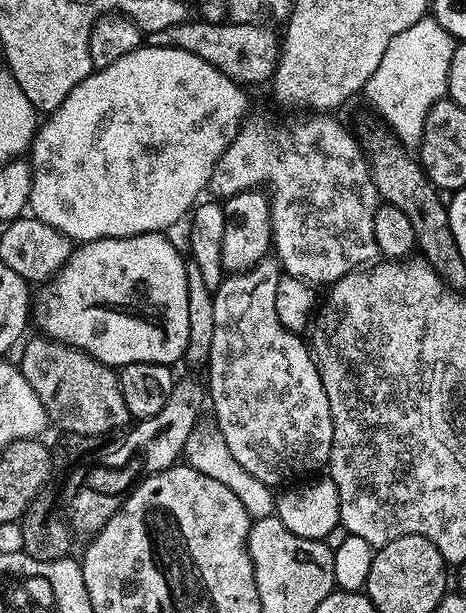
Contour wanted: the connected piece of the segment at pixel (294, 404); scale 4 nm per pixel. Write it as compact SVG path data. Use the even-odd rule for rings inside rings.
M270 257L250 271L230 273L223 278L217 291L213 292L215 332L208 364L208 399L211 404L214 402L212 419L218 424L224 441L228 441L228 453L232 453L252 477L267 485L286 485L306 477L301 475L309 471L318 471L321 467L323 470L329 464L332 449L332 409L328 405L317 362L311 348L302 344L303 336L284 329L280 317L276 317L279 278L279 264Z

